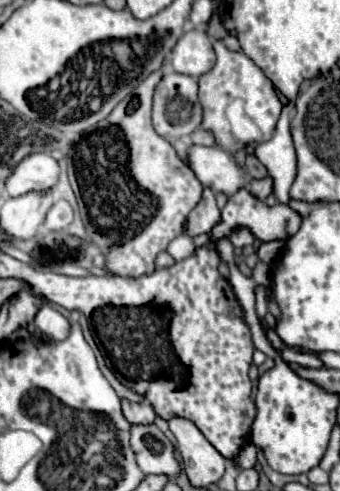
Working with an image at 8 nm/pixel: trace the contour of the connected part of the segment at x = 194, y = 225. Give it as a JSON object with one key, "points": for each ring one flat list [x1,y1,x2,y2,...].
{"points":[[204,188,202,200,198,202,198,206,188,214,186,222,184,222,184,234,188,236,196,236,196,234,208,234,210,228,218,222,220,210,216,206,214,200,214,192,210,188]]}

